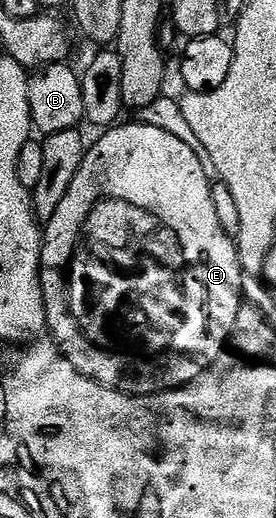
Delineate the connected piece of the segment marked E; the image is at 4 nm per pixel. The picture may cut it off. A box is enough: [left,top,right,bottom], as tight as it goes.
[41,123,241,395]

